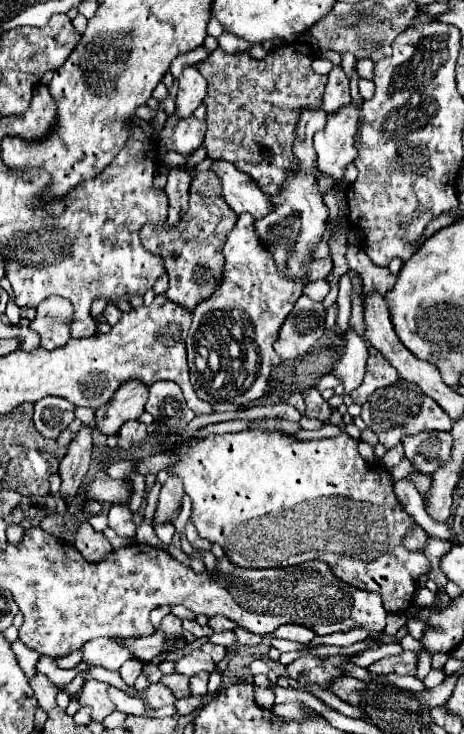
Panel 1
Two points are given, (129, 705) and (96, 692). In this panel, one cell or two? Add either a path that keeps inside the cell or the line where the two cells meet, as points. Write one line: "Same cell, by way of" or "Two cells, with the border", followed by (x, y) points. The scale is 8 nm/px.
Two cells, with the border (109, 685), (107, 693), (111, 701), (113, 702), (113, 705), (115, 706), (115, 711)

